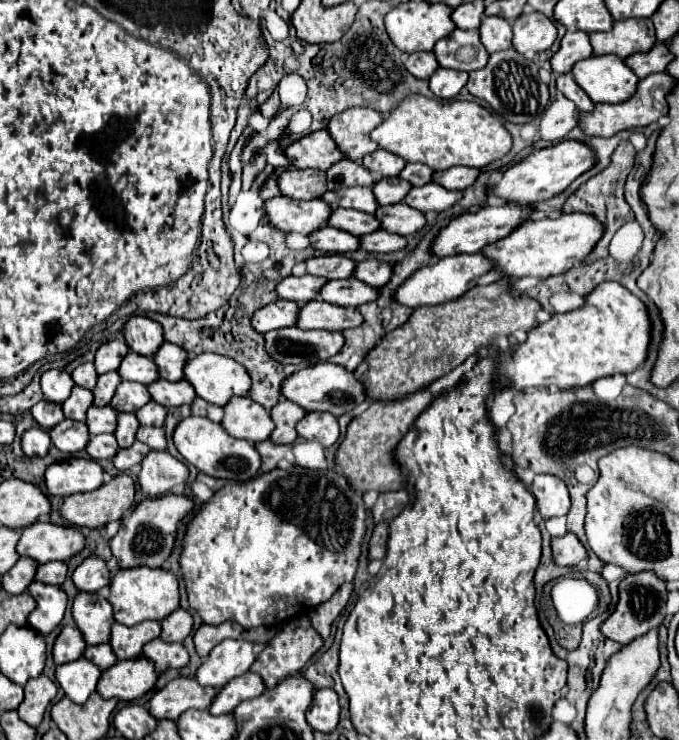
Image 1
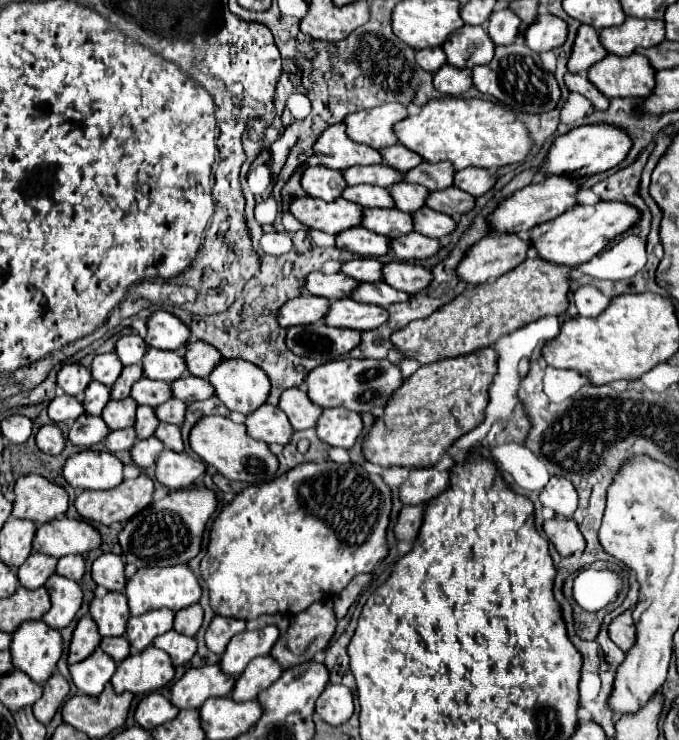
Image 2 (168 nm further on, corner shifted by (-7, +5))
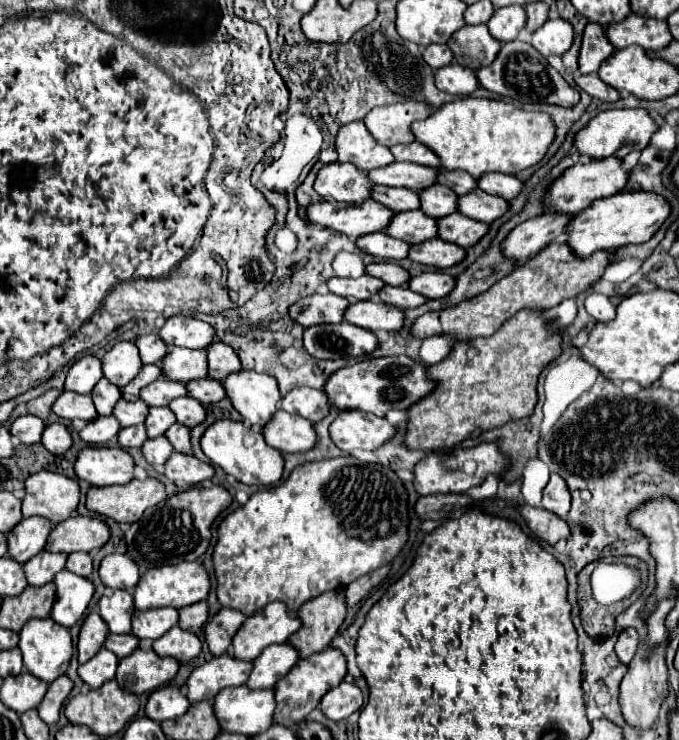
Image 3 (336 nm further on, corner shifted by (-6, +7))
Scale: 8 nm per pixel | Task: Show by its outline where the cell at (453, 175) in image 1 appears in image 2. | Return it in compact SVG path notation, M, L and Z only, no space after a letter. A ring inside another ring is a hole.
M466 167L464 171L456 171L456 179L454 185L474 197L484 195L492 185L494 185L496 177L492 177L486 169L478 169L478 167Z

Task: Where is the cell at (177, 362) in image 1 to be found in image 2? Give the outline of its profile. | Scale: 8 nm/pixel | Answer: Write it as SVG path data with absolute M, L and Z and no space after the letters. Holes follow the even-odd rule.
M190 341L184 347L186 371L194 377L208 377L220 359L222 359L222 355L204 341Z

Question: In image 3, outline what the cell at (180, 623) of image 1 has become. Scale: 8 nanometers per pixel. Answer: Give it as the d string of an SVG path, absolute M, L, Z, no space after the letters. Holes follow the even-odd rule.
M201 601L199 605L189 605L187 609L179 609L179 627L185 629L185 631L191 631L191 633L199 633L209 617L207 613L207 603Z

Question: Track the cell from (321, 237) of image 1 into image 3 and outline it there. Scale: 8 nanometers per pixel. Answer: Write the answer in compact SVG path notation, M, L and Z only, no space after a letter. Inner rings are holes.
M371 233L371 235L363 235L357 239L357 247L373 257L381 257L381 259L405 259L409 253L409 245L405 241L387 237L387 233Z

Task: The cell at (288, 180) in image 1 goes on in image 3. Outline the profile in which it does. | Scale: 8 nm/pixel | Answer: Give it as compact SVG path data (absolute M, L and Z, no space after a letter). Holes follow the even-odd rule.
M333 161L319 169L313 187L325 201L363 203L371 199L373 183L359 167Z

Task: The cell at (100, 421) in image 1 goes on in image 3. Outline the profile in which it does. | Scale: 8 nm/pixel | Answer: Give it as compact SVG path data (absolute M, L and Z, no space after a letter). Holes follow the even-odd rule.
M121 399L121 401L115 405L113 415L119 419L119 423L121 423L123 427L131 427L131 425L139 425L139 423L145 421L147 409L149 409L149 405L147 405L145 401L141 401L141 399L139 399L139 401L133 401L133 403Z

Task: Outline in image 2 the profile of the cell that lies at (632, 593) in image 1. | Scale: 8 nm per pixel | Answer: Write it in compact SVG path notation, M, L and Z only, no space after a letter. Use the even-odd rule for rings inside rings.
M632 609L624 611L622 615L618 615L608 625L608 635L614 639L614 643L622 651L628 651L634 645L634 641L636 641L636 627L634 627L634 619L632 619Z

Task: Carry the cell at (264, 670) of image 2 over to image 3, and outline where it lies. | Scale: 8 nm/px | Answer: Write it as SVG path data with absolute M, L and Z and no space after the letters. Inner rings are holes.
M271 645L253 663L253 673L249 675L249 689L271 689L281 677L285 677L291 667L299 661L299 651L289 645Z

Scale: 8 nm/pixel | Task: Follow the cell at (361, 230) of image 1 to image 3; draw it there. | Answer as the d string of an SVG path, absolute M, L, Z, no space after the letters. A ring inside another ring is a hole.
M421 209L405 211L405 213L397 213L391 219L385 233L411 245L423 243L437 237L437 221L433 217L427 217Z

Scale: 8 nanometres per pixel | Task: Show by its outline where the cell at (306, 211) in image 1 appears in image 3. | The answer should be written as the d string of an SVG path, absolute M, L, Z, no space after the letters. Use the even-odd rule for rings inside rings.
M369 199L359 205L343 205L343 203L313 203L307 209L309 221L325 225L327 229L335 229L349 239L359 239L361 235L379 233L387 227L387 221L395 215L393 209Z

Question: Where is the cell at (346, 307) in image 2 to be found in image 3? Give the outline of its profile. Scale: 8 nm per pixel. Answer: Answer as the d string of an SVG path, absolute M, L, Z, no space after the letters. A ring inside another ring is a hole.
M359 301L349 305L345 319L369 331L399 331L403 327L403 311L383 301Z

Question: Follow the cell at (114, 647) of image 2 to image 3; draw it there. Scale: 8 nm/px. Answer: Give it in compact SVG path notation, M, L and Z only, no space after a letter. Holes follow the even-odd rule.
M109 633L107 639L105 639L105 649L113 651L119 659L131 655L137 647L139 647L139 639L133 633L129 633L129 635L113 635L113 633Z

